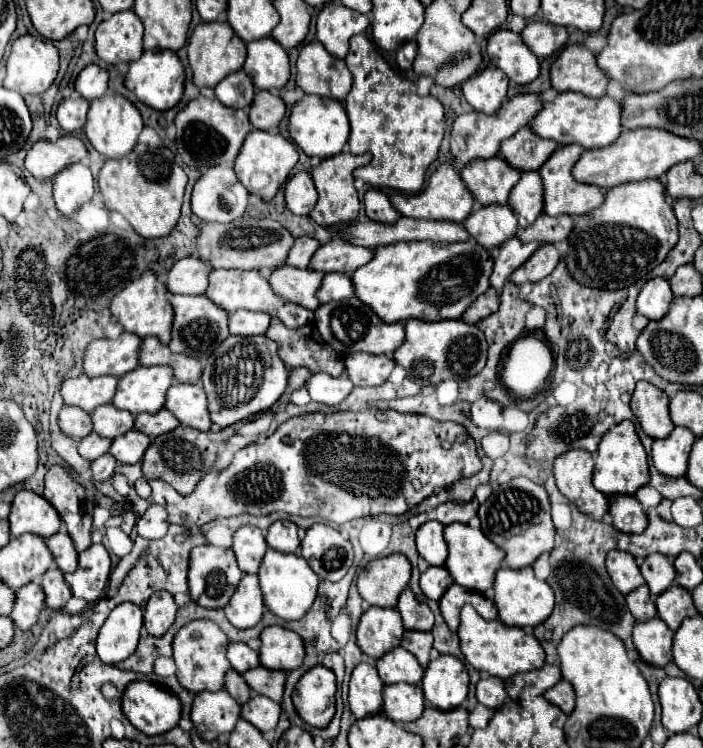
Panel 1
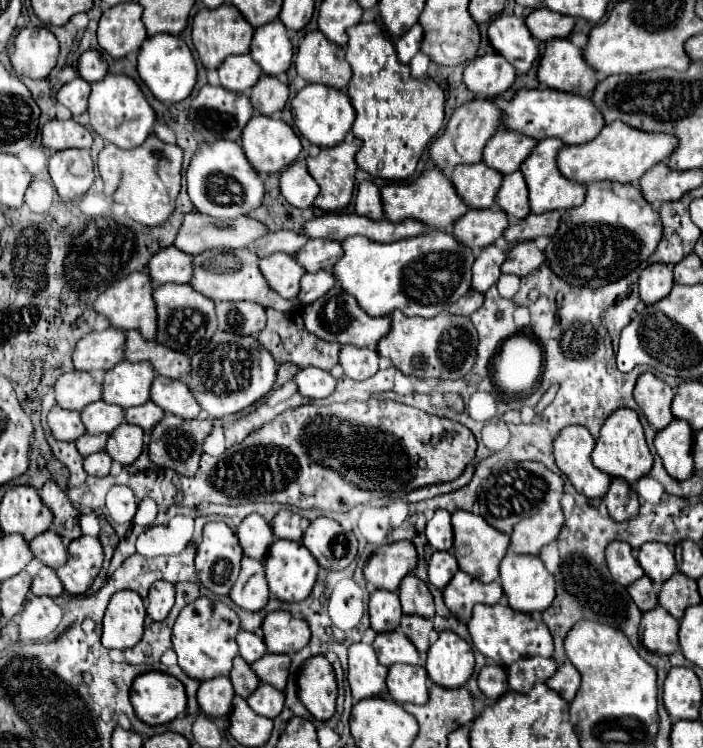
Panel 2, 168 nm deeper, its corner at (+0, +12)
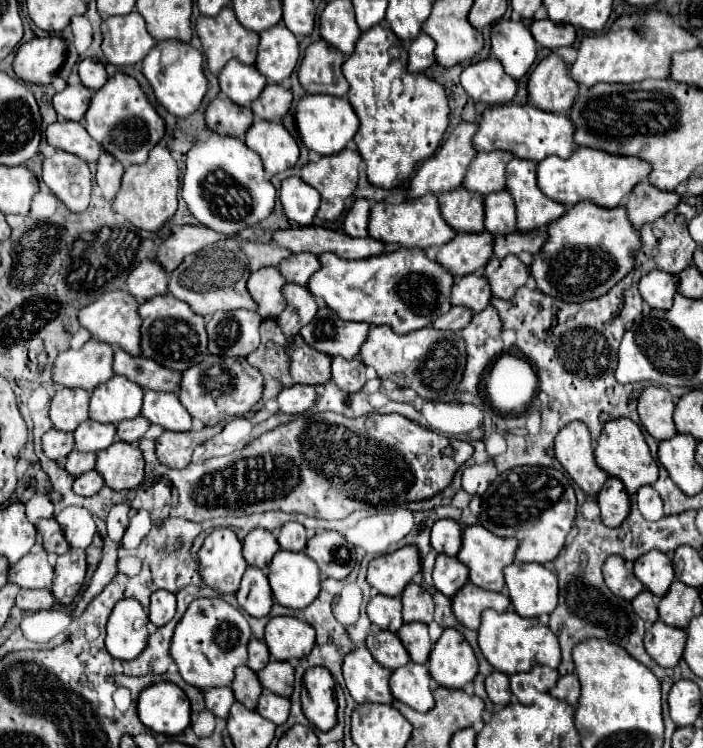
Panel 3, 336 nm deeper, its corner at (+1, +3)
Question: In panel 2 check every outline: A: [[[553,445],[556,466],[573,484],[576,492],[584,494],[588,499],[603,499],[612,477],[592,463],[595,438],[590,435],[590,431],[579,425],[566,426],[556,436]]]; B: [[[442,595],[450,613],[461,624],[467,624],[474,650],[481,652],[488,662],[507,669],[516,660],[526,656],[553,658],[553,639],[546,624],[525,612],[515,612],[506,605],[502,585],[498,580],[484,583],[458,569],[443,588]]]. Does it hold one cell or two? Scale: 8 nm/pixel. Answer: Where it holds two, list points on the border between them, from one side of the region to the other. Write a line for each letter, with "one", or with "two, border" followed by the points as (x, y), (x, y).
A: one
B: two, border (502, 601), (492, 604), (477, 603), (472, 608), (467, 623)

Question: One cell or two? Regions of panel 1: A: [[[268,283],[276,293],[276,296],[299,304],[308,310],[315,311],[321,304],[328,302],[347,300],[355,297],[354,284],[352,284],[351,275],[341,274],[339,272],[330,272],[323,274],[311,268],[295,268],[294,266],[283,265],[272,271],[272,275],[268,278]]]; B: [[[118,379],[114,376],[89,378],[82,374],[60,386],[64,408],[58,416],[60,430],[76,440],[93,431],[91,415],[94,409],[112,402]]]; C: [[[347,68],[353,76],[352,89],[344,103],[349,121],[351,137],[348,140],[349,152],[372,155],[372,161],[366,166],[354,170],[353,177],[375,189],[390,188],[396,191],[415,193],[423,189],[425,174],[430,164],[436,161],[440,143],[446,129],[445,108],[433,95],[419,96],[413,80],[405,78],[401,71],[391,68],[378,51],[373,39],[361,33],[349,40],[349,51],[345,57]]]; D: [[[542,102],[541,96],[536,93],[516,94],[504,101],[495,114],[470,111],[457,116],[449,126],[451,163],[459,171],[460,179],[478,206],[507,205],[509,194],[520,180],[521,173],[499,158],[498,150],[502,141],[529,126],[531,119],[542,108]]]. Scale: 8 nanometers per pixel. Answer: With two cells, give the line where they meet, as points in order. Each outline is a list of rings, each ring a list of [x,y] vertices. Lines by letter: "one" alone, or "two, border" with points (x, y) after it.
A: two, border (325, 274), (315, 291), (316, 298), (321, 303)
B: two, border (64, 406), (74, 405), (91, 414)
C: one
D: two, border (497, 155), (488, 158), (472, 159), (458, 170)

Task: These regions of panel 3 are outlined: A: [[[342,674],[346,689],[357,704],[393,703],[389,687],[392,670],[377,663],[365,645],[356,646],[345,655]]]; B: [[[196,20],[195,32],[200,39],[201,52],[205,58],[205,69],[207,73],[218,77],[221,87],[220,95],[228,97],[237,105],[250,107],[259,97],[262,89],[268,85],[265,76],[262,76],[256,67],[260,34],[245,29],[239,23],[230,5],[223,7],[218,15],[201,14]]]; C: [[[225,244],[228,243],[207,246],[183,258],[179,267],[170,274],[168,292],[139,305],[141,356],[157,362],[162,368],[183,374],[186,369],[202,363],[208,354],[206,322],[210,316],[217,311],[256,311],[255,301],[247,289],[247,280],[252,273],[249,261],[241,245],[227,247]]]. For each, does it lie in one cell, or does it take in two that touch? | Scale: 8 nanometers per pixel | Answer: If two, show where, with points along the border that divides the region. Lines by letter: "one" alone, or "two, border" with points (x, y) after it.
A: one
B: two, border (255, 64), (246, 64), (238, 59), (230, 59), (217, 76)
C: two, border (167, 292), (182, 300), (194, 312), (206, 319)

